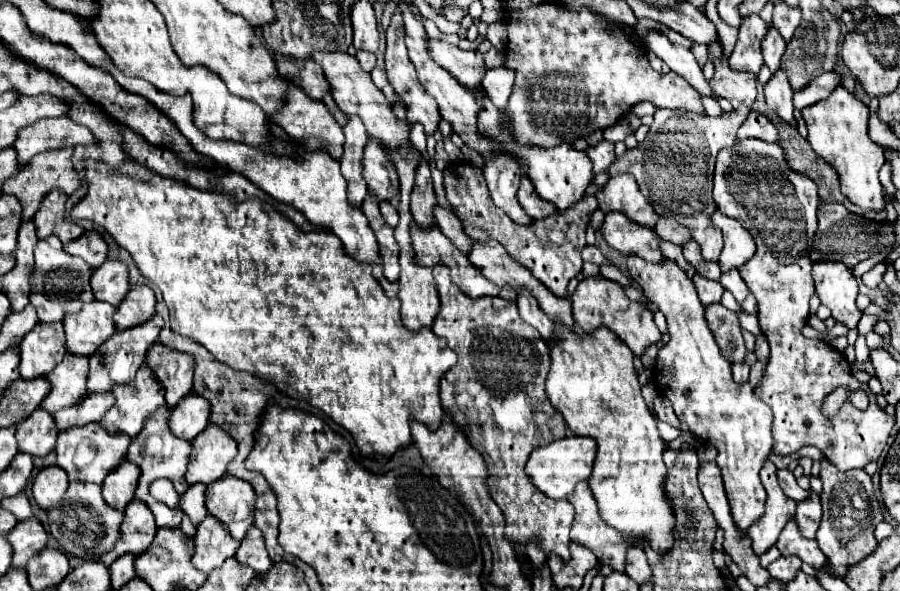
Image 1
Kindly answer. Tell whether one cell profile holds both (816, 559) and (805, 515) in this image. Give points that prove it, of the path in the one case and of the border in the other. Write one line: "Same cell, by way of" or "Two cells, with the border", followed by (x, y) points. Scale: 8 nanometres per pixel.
Two cells, with the border (795, 517), (796, 522), (800, 527), (800, 532), (802, 532), (802, 534), (806, 538), (815, 539)

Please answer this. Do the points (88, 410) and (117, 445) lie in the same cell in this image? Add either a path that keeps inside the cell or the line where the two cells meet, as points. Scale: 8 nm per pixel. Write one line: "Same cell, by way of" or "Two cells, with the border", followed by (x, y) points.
Two cells, with the border (59, 431), (69, 430), (73, 427), (87, 426), (91, 425), (91, 423), (100, 423)

